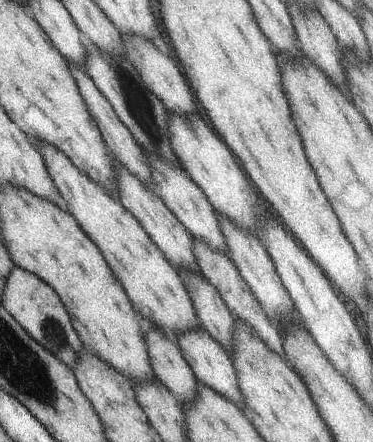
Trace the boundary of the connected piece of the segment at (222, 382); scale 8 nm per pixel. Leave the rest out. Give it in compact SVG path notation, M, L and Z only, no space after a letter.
M194 329L178 335L175 339L177 345L181 348L186 362L190 365L195 379L205 387L219 392L225 399L236 403L242 410L245 410L245 403L241 395L236 371L233 367L229 352L216 342L204 329Z

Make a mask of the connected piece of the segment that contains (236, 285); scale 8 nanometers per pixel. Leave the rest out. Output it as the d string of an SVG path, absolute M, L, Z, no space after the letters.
M193 238L193 253L196 257L196 262L199 268L199 272L210 283L224 299L230 312L235 319L243 320L257 335L262 342L266 343L266 346L283 356L283 359L287 361L283 349L283 338L279 333L271 320L266 316L264 309L258 302L256 295L252 292L252 289L246 284L246 281L240 276L239 270L235 267L235 264L231 261L231 258L226 256L223 252L210 248L206 243L198 239Z

